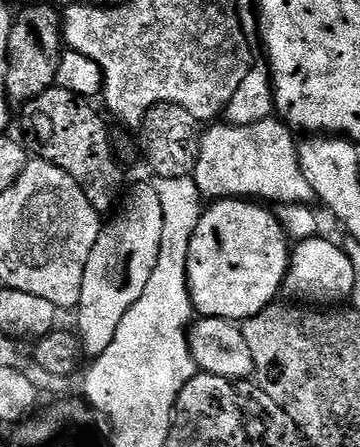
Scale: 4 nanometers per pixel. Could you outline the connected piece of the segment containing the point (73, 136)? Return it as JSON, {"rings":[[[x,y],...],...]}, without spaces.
{"rings":[[[58,87],[49,88],[37,95],[37,99],[22,106],[23,114],[20,117],[18,114],[17,117],[18,136],[32,158],[61,167],[61,171],[68,173],[77,187],[81,187],[91,206],[100,215],[107,215],[116,208],[125,184],[123,185],[123,173],[111,154],[107,125],[91,105],[94,104],[75,93]]]}

